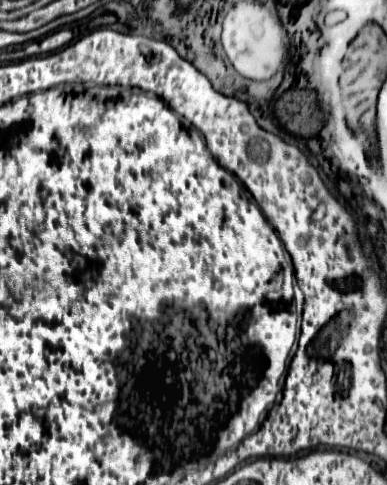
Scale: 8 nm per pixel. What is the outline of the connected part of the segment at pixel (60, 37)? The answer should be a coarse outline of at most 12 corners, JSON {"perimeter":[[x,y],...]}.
{"perimeter":[[60,29],[40,39],[40,53],[66,47],[72,41],[70,29]]}

